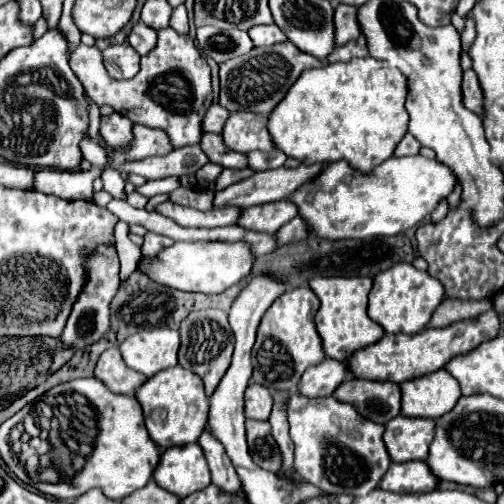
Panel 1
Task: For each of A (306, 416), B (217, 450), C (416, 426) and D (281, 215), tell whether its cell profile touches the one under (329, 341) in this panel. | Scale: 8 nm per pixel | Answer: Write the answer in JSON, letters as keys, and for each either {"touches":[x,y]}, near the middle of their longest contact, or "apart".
{"A":"apart","B":"apart","C":"apart","D":"apart"}

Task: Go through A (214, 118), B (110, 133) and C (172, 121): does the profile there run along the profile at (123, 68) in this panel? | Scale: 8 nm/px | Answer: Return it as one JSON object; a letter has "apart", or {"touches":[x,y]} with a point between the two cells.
{"A":"apart","B":"apart","C":{"touches":[116,78]}}

